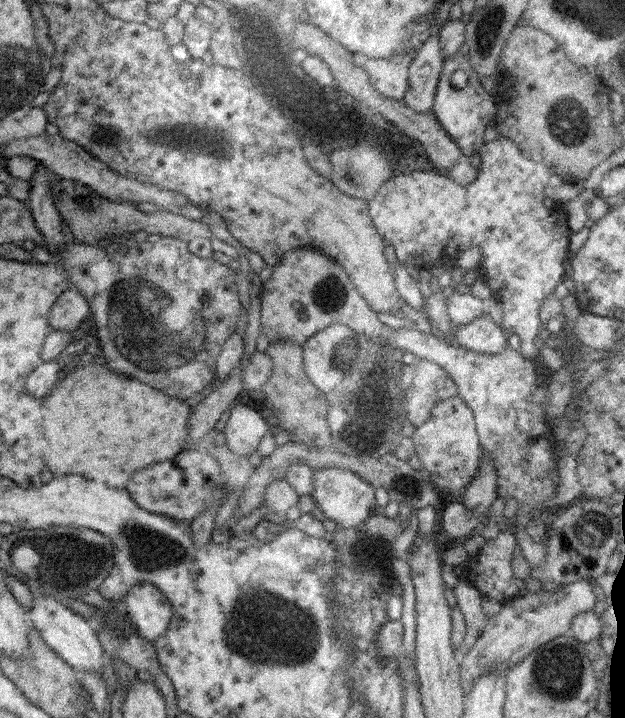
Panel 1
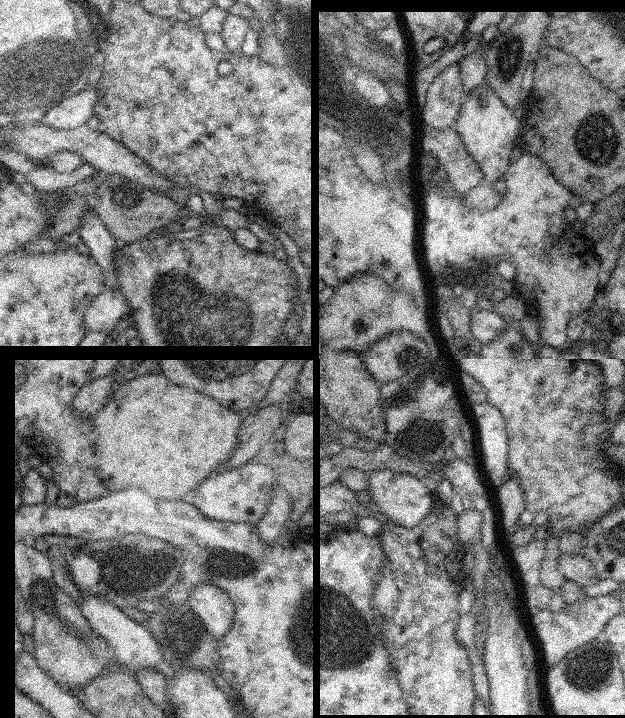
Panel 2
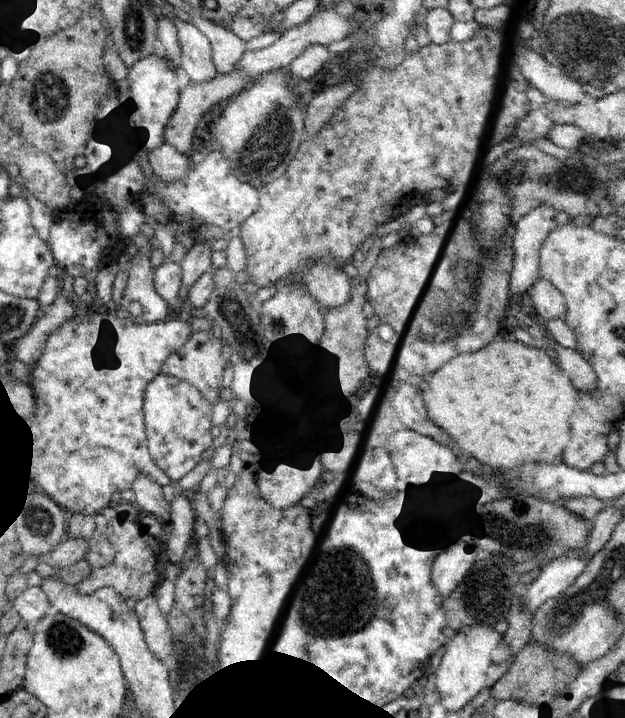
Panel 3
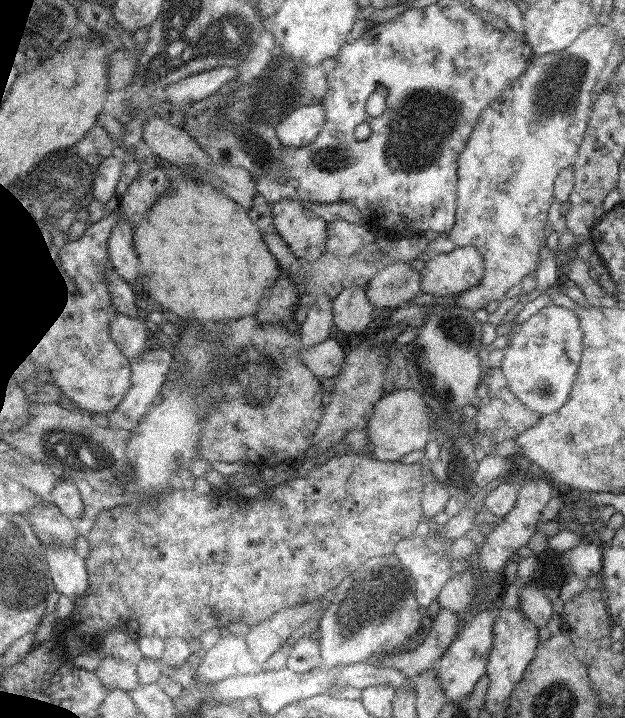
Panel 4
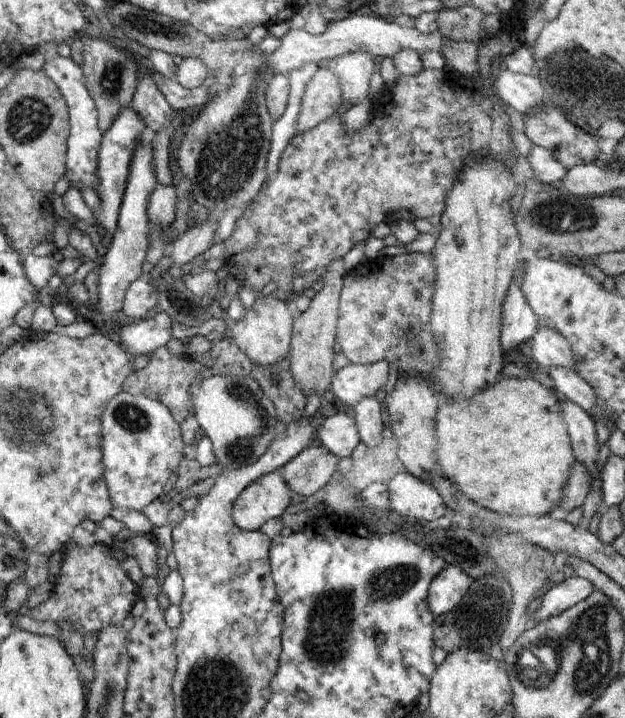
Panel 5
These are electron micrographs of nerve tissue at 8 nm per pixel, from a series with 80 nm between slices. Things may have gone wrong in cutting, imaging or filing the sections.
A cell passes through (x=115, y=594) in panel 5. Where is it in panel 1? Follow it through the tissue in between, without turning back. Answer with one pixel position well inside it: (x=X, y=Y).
(x=491, y=572)

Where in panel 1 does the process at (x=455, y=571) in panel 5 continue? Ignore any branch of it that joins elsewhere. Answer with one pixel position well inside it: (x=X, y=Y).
(x=148, y=610)

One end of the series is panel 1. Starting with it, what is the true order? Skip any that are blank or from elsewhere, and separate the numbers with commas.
1, 2, 3, 4, 5

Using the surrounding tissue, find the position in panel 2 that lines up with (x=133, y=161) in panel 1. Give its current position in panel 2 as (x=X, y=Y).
(x=175, y=156)

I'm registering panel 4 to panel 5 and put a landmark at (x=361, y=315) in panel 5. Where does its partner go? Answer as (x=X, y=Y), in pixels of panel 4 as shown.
(x=293, y=418)

